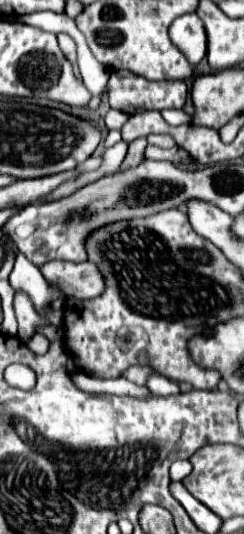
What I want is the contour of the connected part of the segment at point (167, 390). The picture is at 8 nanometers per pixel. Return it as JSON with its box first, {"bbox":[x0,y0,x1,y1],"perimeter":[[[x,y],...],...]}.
{"bbox":[147,373,179,397],"perimeter":[[[155,373],[149,377],[149,383],[147,387],[155,393],[155,395],[161,395],[161,397],[167,397],[167,395],[177,395],[179,393],[179,387],[175,383],[171,383],[169,379],[165,379],[163,375]]]}

